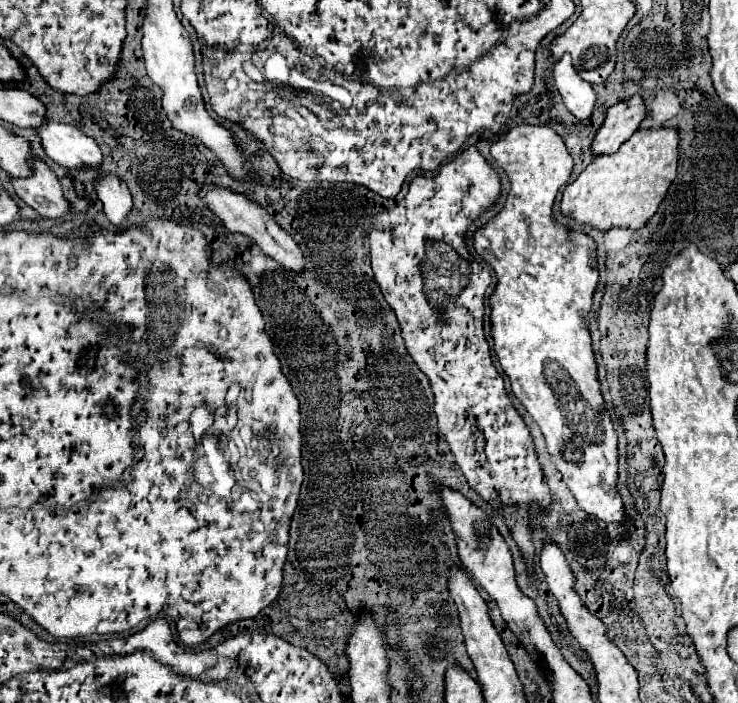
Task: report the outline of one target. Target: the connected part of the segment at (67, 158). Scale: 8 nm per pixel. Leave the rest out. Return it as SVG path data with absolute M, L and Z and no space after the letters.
M43 122L37 128L45 154L65 168L99 168L103 154L97 142L71 124L63 122Z

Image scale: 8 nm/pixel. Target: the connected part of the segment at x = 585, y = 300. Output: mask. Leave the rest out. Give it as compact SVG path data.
M549 126L513 128L505 138L491 146L491 156L511 178L511 194L505 208L475 234L477 254L493 266L499 280L495 294L491 296L495 354L511 380L515 398L523 402L527 412L541 426L551 460L563 474L579 508L603 522L627 528L629 516L625 512L623 498L617 492L617 432L609 412L605 426L605 410L601 410L605 400L601 396L591 334L585 324L585 312L591 310L593 294L599 284L597 242L581 232L569 232L553 218L553 202L559 188L565 186L571 176L573 158L569 156L561 136Z

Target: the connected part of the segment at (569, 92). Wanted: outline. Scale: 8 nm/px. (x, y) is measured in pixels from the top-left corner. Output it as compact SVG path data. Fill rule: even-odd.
M563 56L555 68L553 68L553 76L555 76L555 84L557 90L565 102L565 106L579 118L579 120L587 120L593 114L595 102L597 102L597 94L593 92L593 86L587 84L577 70L573 68L571 56Z

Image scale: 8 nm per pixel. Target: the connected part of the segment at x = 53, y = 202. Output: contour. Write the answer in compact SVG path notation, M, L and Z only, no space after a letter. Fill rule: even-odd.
M39 158L29 160L33 174L27 178L11 178L15 194L41 216L53 222L63 222L69 212L69 202L63 196L61 184L53 170Z

